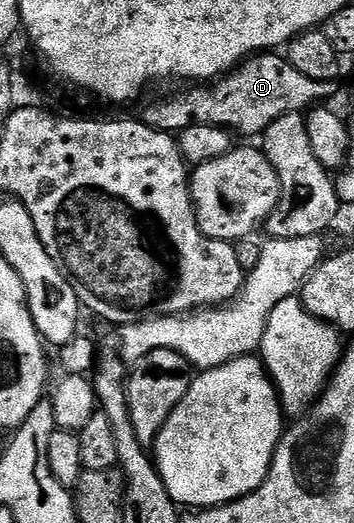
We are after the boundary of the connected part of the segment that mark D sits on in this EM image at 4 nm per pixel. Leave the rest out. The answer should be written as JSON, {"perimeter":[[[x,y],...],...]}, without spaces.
{"perimeter":[[[258,53],[238,63],[229,74],[210,82],[204,89],[193,89],[185,103],[165,103],[162,107],[153,107],[143,115],[143,119],[150,127],[159,127],[170,133],[180,132],[181,128],[198,122],[225,127],[238,136],[261,137],[276,119],[287,112],[305,113],[314,105],[329,101],[325,99],[332,97],[333,89],[333,83],[311,81],[311,77],[299,73],[299,69],[295,69],[284,54]]]}

